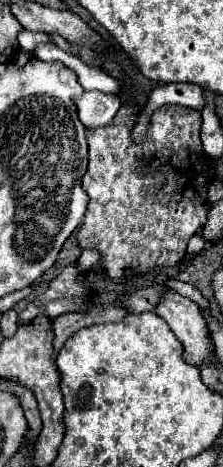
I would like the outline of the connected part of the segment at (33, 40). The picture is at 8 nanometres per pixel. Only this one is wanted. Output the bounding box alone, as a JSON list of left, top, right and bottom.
[17,29,51,53]

